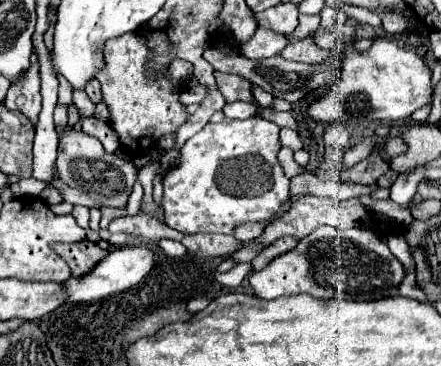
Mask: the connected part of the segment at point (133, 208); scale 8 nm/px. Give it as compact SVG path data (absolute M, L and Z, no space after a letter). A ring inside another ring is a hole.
M136 179L132 191L130 191L130 197L128 197L128 213L130 215L136 215L140 211L140 201L142 201L142 185L140 181Z

